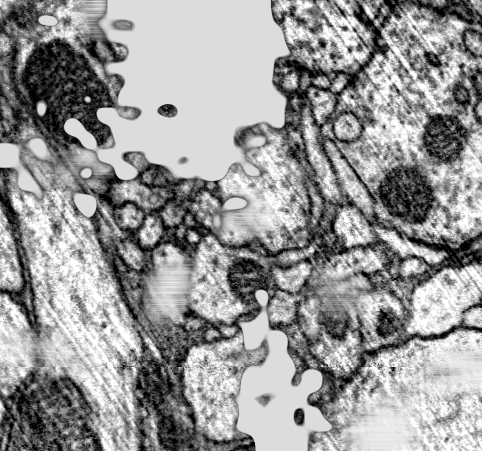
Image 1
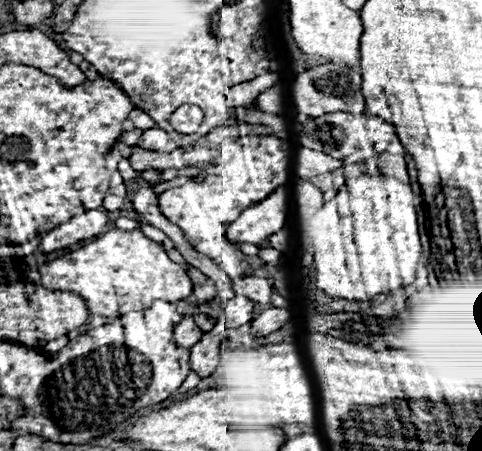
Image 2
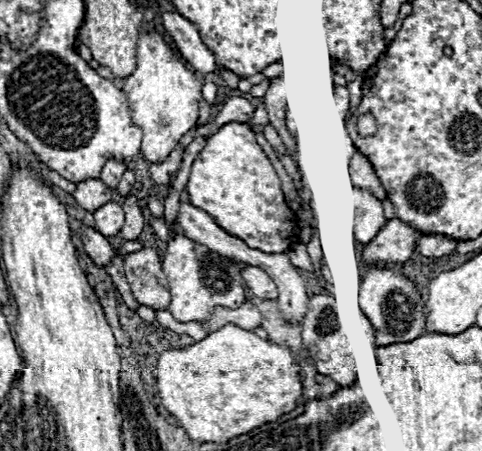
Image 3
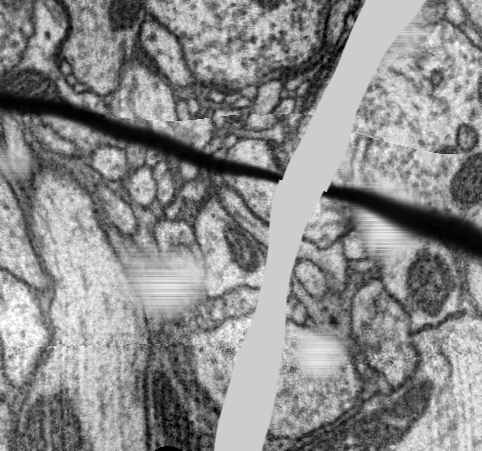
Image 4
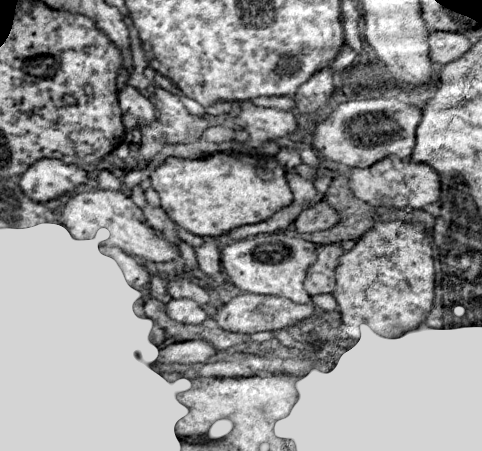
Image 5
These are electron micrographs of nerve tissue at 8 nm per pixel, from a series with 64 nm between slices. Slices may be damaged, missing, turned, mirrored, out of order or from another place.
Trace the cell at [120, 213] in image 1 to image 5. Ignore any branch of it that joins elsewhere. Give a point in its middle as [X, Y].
[185, 311]

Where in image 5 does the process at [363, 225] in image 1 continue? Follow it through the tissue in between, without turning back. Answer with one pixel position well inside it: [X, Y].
[264, 124]

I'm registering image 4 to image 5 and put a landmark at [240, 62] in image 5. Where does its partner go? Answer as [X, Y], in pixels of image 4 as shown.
[413, 194]

